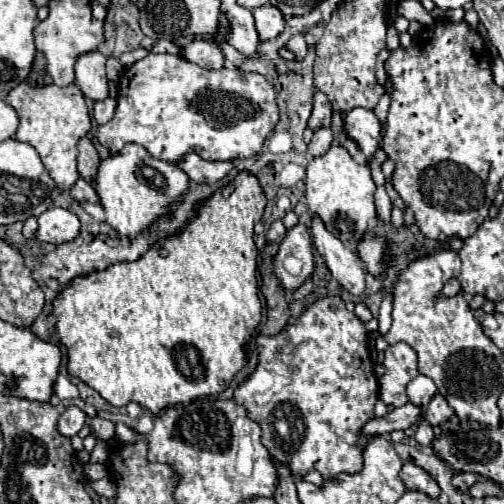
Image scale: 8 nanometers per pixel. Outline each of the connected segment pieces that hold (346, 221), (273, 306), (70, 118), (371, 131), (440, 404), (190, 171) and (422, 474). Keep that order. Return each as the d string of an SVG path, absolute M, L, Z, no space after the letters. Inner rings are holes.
M333 145L325 155L315 157L307 165L305 185L307 185L305 197L309 211L317 213L325 221L325 227L335 237L345 239L355 235L355 241L361 241L361 237L369 229L369 223L375 219L373 195L377 185L373 183L371 169L367 165L355 163L355 159L341 145Z
M269 243L261 253L261 267L259 267L261 279L263 279L261 289L267 299L267 323L261 329L261 333L265 335L277 335L289 321L289 303L273 271L273 257L277 249L279 249L277 243Z
M27 83L17 85L7 97L5 103L11 105L19 115L19 127L15 131L15 139L29 143L39 153L49 177L61 191L71 191L77 183L77 145L79 139L91 131L91 115L85 103L85 97L77 85L57 87L31 87Z
M355 107L345 115L345 131L359 145L363 155L371 159L381 145L381 123L371 109Z
M437 395L433 397L433 401L427 405L427 411L425 411L425 421L435 427L435 425L441 425L445 421L449 421L453 417L453 409L447 405L447 401Z
M189 153L179 167L189 175L191 181L213 185L233 169L233 161L205 161L197 153Z
M405 463L399 477L403 479L405 487L411 489L411 491L421 491L421 493L425 493L433 499L437 499L441 495L441 489L435 483L435 479L427 471L423 471L421 467L417 467L413 463Z

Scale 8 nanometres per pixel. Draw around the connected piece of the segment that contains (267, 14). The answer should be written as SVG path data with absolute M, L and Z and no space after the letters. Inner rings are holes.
M269 3L253 9L253 17L255 17L255 25L257 25L257 33L259 33L261 41L275 39L285 29L283 13Z

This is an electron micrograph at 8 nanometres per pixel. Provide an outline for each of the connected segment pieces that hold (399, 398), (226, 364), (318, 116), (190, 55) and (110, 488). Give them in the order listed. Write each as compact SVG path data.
M395 343L385 349L385 373L379 377L379 399L389 407L401 407L409 401L405 387L419 375L417 353L407 343Z
M239 173L227 187L221 187L217 193L213 193L213 197L209 199L209 205L201 205L199 217L189 221L189 225L177 237L157 241L159 245L153 245L153 249L149 249L149 253L145 253L141 259L137 259L133 263L117 263L117 265L111 265L109 269L97 271L89 277L75 277L73 283L67 285L67 289L63 289L53 303L53 311L57 317L55 331L59 333L61 343L69 351L69 365L67 365L69 375L85 381L105 401L109 401L115 407L123 407L123 405L135 401L155 415L161 409L177 405L177 403L189 403L199 397L223 393L225 383L229 387L233 377L247 365L245 347L247 347L247 341L251 339L255 327L261 321L261 301L257 297L257 247L255 247L255 239L253 239L253 227L255 227L255 217L257 217L257 221L261 221L265 203L267 203L267 199L263 195L263 189L261 189L257 177L251 173Z
M315 93L313 97L313 113L309 117L307 127L317 131L321 127L329 127L331 125L331 101L325 93Z
M195 39L191 45L187 45L185 59L191 63L197 63L199 67L205 67L205 69L221 69L225 63L225 57L223 57L219 45L205 41L205 39Z
M107 477L105 479L97 479L97 481L89 481L89 487L101 497L115 497L115 493L117 493L115 481L107 479Z

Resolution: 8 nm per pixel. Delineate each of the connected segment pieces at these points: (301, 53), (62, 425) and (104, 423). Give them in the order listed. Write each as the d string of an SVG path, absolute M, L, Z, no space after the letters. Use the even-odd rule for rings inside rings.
M293 35L287 43L287 49L295 53L297 61L303 61L305 55L307 55L307 43L305 43L305 37L303 35Z
M67 407L65 413L59 417L59 433L65 437L73 437L85 425L87 415L79 407Z
M95 417L91 421L91 427L93 427L93 435L97 439L103 439L103 441L109 441L115 437L115 423L113 421L107 421L107 419L101 419L101 417Z

